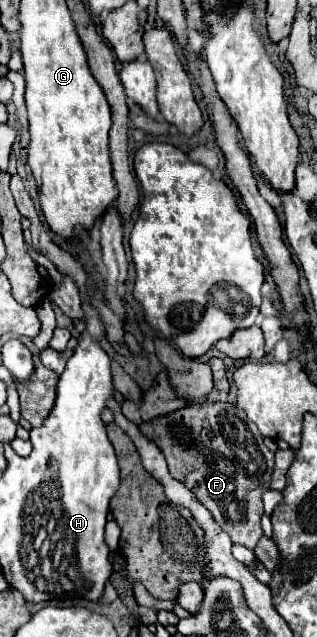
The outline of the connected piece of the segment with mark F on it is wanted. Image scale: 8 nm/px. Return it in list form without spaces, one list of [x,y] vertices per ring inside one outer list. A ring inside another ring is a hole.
[[[206,402],[202,406],[180,408],[152,422],[144,422],[140,424],[140,430],[162,450],[170,474],[176,480],[180,480],[212,512],[212,516],[216,518],[216,522],[220,522],[222,530],[228,532],[232,542],[254,548],[258,538],[262,538],[262,528],[260,528],[260,518],[264,514],[262,494],[268,490],[274,454],[266,448],[256,424],[248,422],[244,410],[226,402],[214,402],[214,404]]]

